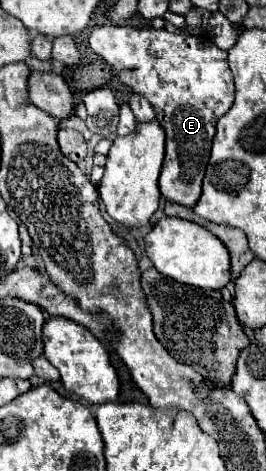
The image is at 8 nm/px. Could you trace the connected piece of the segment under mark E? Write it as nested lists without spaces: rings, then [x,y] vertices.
[[[98,26],[90,34],[90,48],[100,54],[118,74],[118,80],[132,88],[134,94],[146,98],[154,112],[156,120],[166,132],[166,156],[160,174],[160,194],[176,204],[194,206],[202,192],[202,178],[210,158],[212,138],[216,134],[216,122],[226,114],[234,102],[234,80],[228,68],[228,54],[220,50],[212,38],[194,36],[188,30],[166,32],[154,30],[152,26],[134,28],[134,26]]]

